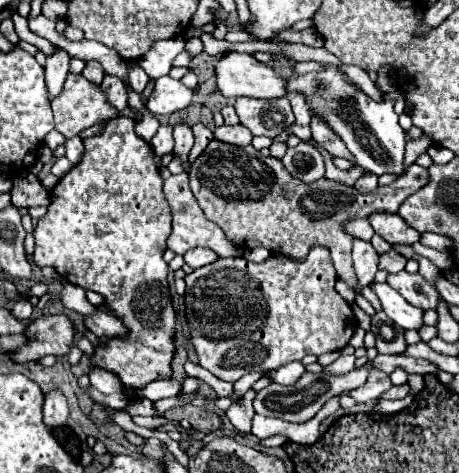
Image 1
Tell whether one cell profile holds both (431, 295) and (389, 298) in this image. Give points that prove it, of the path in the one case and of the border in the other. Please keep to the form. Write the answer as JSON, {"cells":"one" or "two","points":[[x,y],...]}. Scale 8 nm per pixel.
{"cells":"two","points":[[386,282],[394,290],[398,290],[406,299],[406,302],[421,308],[423,311]]}

